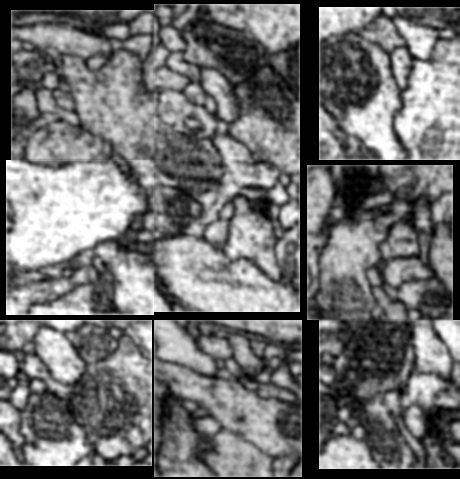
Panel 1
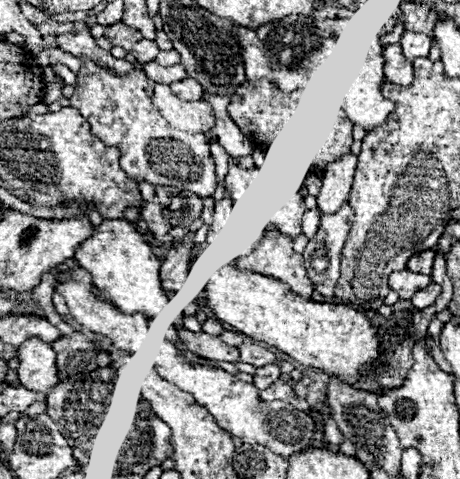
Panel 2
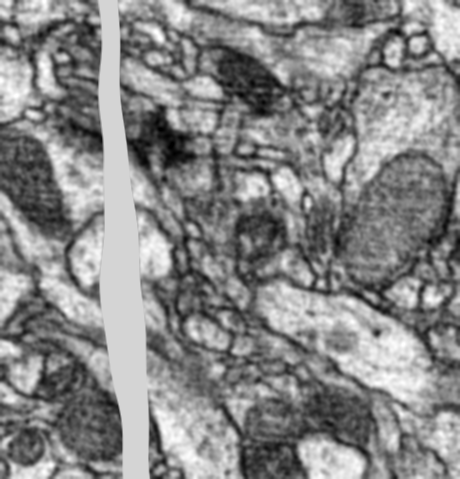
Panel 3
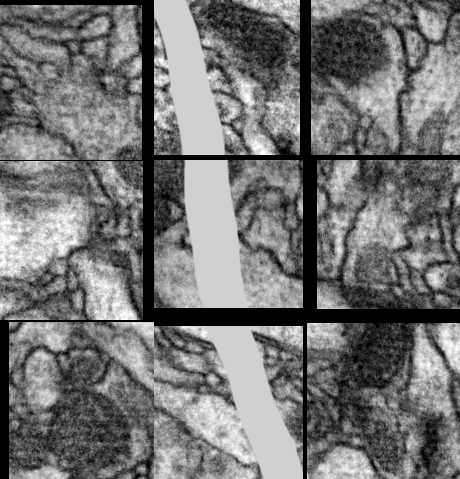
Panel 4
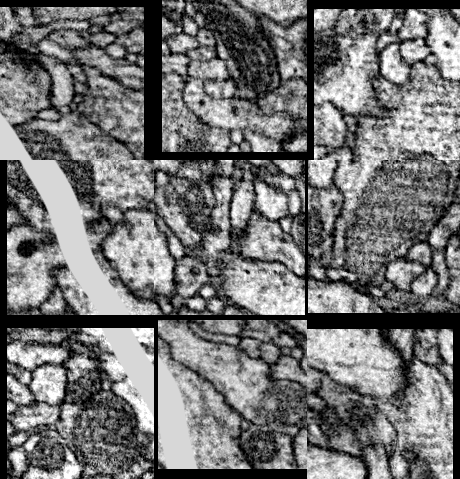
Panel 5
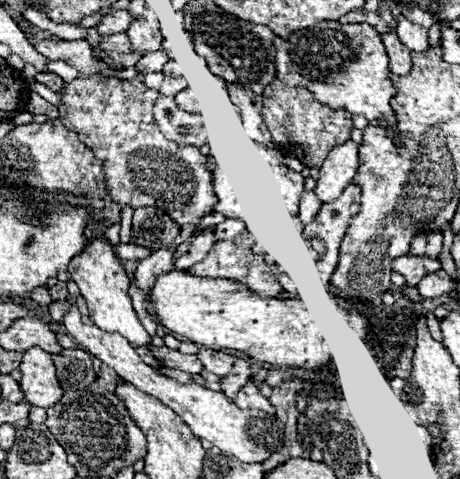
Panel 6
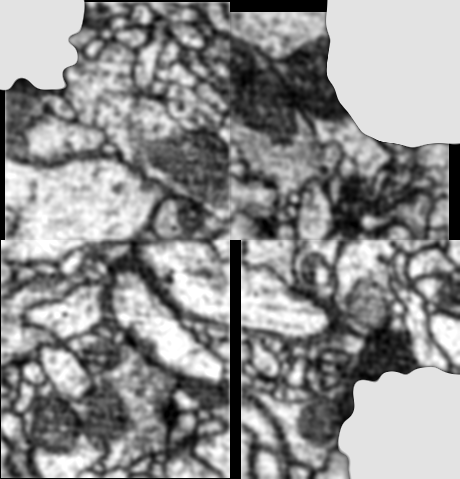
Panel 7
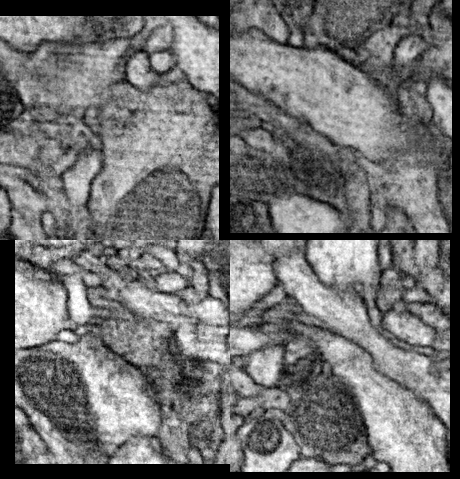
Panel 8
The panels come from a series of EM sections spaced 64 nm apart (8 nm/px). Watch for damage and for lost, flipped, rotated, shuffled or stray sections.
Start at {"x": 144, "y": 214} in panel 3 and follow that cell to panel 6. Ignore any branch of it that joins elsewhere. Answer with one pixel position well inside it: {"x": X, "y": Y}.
{"x": 98, "y": 274}

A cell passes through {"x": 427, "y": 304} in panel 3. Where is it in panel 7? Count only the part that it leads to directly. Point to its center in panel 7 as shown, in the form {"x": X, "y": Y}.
{"x": 451, "y": 293}

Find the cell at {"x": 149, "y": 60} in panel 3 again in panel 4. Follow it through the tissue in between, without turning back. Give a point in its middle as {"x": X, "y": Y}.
{"x": 135, "y": 68}

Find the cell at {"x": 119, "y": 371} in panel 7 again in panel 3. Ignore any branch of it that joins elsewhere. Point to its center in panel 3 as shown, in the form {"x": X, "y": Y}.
{"x": 91, "y": 434}

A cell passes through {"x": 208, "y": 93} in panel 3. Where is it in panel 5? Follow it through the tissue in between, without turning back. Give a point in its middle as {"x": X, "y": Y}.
{"x": 215, "y": 70}

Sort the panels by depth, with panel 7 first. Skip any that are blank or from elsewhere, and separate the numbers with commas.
7, 1, 4, 6, 2, 5, 8, 3

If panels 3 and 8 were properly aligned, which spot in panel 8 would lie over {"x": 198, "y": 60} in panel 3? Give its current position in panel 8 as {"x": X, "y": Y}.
{"x": 209, "y": 284}

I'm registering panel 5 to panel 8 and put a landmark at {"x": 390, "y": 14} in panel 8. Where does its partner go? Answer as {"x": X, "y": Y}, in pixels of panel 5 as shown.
{"x": 406, "y": 250}

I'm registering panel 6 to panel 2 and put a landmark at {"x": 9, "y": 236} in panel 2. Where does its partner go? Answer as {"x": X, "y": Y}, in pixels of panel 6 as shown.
{"x": 4, "y": 248}

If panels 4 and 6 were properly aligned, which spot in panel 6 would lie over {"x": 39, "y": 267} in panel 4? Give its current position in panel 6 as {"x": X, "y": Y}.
{"x": 41, "y": 272}

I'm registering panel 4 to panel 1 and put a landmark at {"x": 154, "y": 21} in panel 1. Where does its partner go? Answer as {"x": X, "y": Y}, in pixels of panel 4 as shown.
{"x": 132, "y": 28}

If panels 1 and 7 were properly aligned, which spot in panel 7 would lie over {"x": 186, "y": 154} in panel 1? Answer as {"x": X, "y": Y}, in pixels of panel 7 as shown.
{"x": 198, "y": 153}

